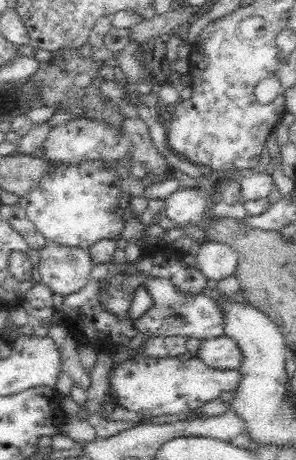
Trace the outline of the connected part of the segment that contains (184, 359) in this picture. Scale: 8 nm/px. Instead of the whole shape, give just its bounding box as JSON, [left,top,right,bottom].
[109,351,240,418]

